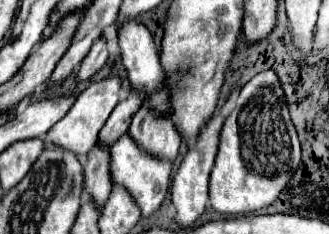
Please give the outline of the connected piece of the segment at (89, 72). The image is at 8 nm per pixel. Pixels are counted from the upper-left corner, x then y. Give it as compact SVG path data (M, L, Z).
M102 34L102 36L92 44L90 52L86 54L86 58L84 58L82 64L80 64L80 70L76 72L76 82L92 80L92 78L102 70L102 66L108 62L106 42L108 42L108 38Z

